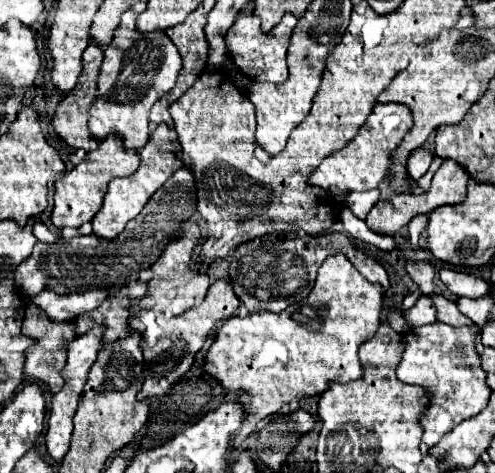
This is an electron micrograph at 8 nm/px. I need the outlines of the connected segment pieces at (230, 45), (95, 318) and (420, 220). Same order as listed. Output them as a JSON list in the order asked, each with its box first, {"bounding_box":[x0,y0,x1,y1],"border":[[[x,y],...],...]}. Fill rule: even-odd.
[{"bounding_box":[225,12,297,82],"border":[[[247,12],[247,14],[241,14],[233,28],[229,28],[229,32],[225,34],[225,42],[227,42],[227,50],[229,50],[229,56],[235,64],[235,68],[239,72],[243,72],[249,80],[261,80],[261,82],[283,82],[287,80],[287,62],[285,62],[285,56],[287,56],[287,46],[289,46],[289,38],[291,38],[291,32],[297,24],[297,18],[285,14],[283,20],[269,32],[265,34],[259,26],[261,22],[257,20],[257,16],[253,12]]]},{"bounding_box":[75,281,147,344],"border":[[[140,281],[132,282],[120,289],[117,294],[109,296],[97,310],[82,314],[75,320],[75,336],[83,336],[93,326],[103,326],[103,344],[123,340],[129,330],[129,306],[135,299],[142,299],[147,291],[147,284]],[[85,320],[85,322],[83,322]]]},{"bounding_box":[407,214,428,246],"border":[[[420,214],[409,222],[407,225],[409,232],[408,241],[411,246],[418,246],[419,238],[421,237],[423,230],[425,230],[427,222],[428,217],[426,214]]]}]

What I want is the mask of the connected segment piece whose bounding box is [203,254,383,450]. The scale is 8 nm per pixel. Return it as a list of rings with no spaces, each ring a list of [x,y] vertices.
[[[343,254],[327,256],[317,276],[327,278],[317,278],[317,286],[301,304],[289,306],[279,314],[233,316],[213,334],[203,372],[215,378],[227,392],[243,390],[251,396],[231,450],[241,448],[241,442],[257,424],[285,404],[325,392],[329,382],[353,382],[363,376],[357,350],[381,324],[381,286],[367,282]]]

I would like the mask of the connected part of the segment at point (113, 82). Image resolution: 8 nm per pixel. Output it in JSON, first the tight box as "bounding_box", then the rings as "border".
{"bounding_box":[89,26,181,150],"border":[[[121,26],[115,28],[111,44],[103,50],[103,64],[97,80],[97,96],[89,110],[89,134],[97,140],[103,140],[109,132],[117,132],[121,134],[125,148],[133,148],[133,150],[143,148],[149,140],[149,110],[165,92],[173,88],[179,70],[181,70],[181,56],[177,48],[173,48],[173,42],[165,36],[165,32],[141,34],[137,30],[129,30]]]}

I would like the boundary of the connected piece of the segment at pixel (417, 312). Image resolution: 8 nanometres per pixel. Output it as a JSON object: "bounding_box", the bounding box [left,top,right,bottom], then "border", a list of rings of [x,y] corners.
{"bounding_box":[405,294,436,328],"border":[[[421,294],[419,300],[415,302],[415,306],[405,312],[405,320],[411,328],[423,326],[423,324],[433,324],[436,321],[436,307],[429,300],[429,296]]]}

